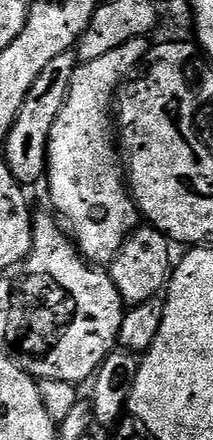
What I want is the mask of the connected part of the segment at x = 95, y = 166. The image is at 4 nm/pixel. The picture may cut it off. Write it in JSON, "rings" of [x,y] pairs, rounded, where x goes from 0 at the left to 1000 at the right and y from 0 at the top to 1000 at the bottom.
{"rings":[[[653,82],[610,95],[573,95],[573,105],[516,114],[507,123],[479,123],[479,132],[441,132],[441,141],[390,141],[362,150],[329,186],[329,205],[310,214],[310,232],[272,268],[254,268],[254,295],[235,295],[216,420],[225,418],[225,445],[244,452],[239,470],[286,493],[300,489],[319,498],[338,514],[329,534],[376,566],[380,582],[455,605],[521,602],[563,561],[648,516],[648,475],[592,416],[592,382],[573,370],[554,309],[535,298],[535,230],[573,184],[643,161],[648,148],[690,130],[700,107],[700,93]]]}

